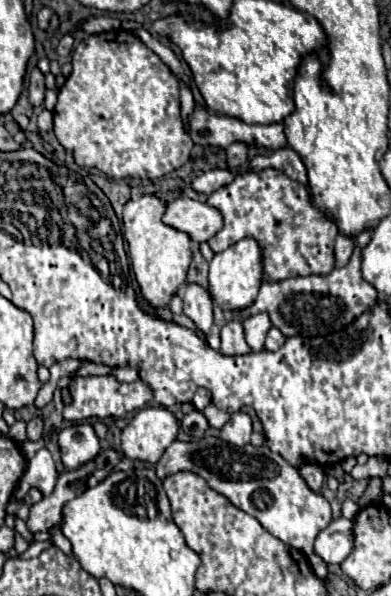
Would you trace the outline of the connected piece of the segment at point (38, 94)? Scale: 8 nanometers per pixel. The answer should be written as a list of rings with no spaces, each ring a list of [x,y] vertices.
[[[34,68],[34,70],[30,72],[30,86],[28,86],[30,104],[32,104],[32,106],[42,106],[42,102],[44,102],[44,92],[46,92],[46,88],[44,88],[44,74],[42,74],[38,68]]]

